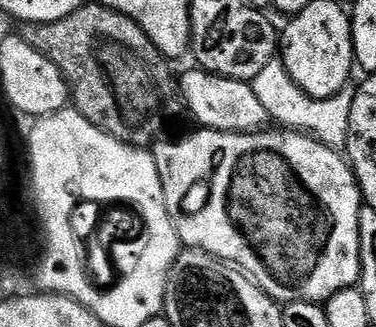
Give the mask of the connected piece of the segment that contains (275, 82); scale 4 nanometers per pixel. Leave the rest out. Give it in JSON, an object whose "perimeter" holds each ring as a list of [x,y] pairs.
{"perimeter":[[[276,58],[257,74],[257,78],[251,81],[254,94],[261,101],[268,117],[275,123],[281,123],[282,127],[302,131],[314,135],[316,140],[328,145],[330,148],[342,149],[348,138],[349,113],[352,109],[354,91],[346,88],[328,100],[315,100],[305,94],[285,70],[282,59]]]}

